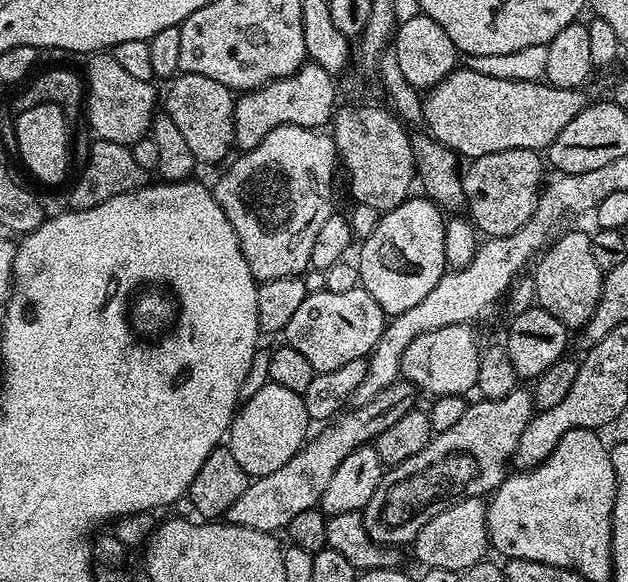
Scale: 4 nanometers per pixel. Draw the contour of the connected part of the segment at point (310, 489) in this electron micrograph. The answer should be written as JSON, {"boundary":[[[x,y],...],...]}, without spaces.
{"boundary":[[[398,382],[383,389],[366,404],[354,407],[354,412],[346,411],[338,415],[322,427],[325,429],[317,437],[314,435],[306,439],[291,458],[291,462],[287,462],[287,466],[266,476],[250,479],[247,490],[243,490],[243,495],[237,499],[235,506],[231,506],[231,510],[225,512],[224,519],[230,524],[247,526],[260,532],[277,534],[280,533],[280,528],[281,531],[288,529],[291,518],[303,514],[303,510],[311,510],[320,505],[323,490],[327,490],[327,482],[331,482],[331,474],[335,474],[339,462],[343,462],[347,454],[376,441],[378,434],[387,430],[391,422],[399,422],[403,414],[410,412],[414,407],[413,395],[415,389],[412,384]]]}

